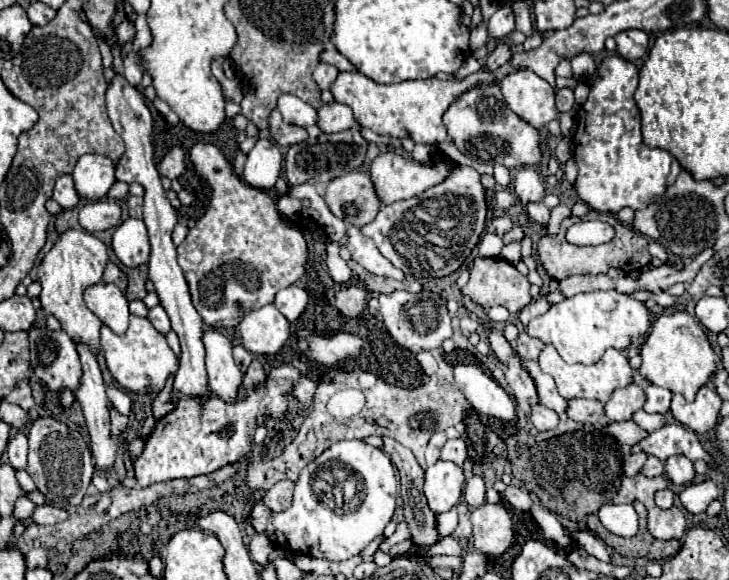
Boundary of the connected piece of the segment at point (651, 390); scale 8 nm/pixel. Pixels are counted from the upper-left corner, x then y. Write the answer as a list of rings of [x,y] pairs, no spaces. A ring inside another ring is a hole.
[[[648,385],[646,387],[644,411],[646,413],[662,413],[662,415],[666,415],[668,409],[670,409],[670,399],[672,399],[672,393],[668,389],[658,387],[658,385]]]

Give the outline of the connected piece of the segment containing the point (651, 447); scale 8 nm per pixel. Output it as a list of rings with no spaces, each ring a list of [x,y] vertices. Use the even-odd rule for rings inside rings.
[[[666,423],[662,429],[652,431],[646,439],[630,447],[630,453],[640,453],[644,451],[646,455],[654,455],[660,461],[666,461],[672,455],[684,455],[692,461],[704,459],[708,465],[712,465],[712,457],[702,449],[696,433],[692,429],[686,429],[680,423]]]

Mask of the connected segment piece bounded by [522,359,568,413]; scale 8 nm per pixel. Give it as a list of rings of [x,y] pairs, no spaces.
[[[524,359],[522,365],[530,371],[534,383],[536,383],[536,389],[538,389],[538,395],[540,395],[540,403],[546,405],[548,409],[554,409],[556,413],[566,413],[566,409],[568,409],[568,401],[566,401],[564,397],[558,395],[554,379],[552,379],[550,375],[542,373],[536,361],[526,361],[526,359]]]

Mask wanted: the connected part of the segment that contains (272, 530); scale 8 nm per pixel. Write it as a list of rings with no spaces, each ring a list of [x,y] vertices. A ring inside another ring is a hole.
[[[338,441],[300,473],[290,509],[272,513],[264,505],[264,501],[258,501],[252,507],[250,519],[256,533],[266,535],[280,549],[290,547],[292,551],[302,555],[322,557],[330,561],[346,561],[358,555],[370,541],[374,541],[384,533],[384,527],[390,523],[396,509],[396,493],[398,493],[396,471],[382,449],[376,449],[364,441]],[[320,461],[340,461],[346,469],[362,475],[364,499],[356,509],[338,509],[332,497],[326,497],[312,487]]]

